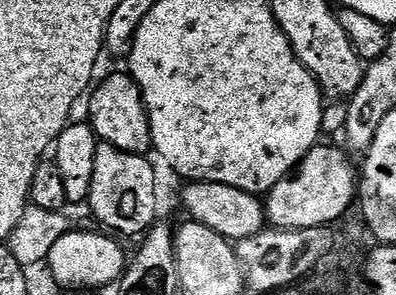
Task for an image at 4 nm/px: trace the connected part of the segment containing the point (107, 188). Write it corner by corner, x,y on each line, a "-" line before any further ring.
99,143
88,208
94,211
94,216
100,223
111,228
107,228
111,233
123,232
126,236
137,237
159,219
158,180
154,177
154,168
148,161
146,156
137,156
113,148
110,144

